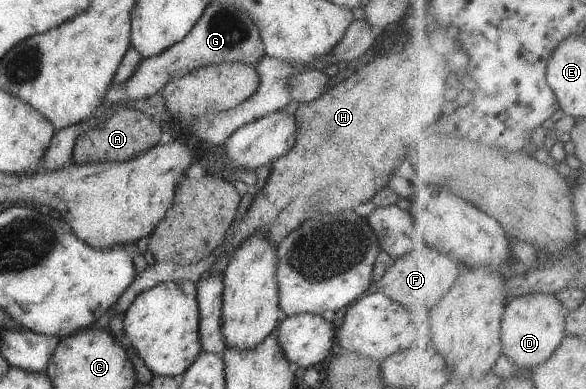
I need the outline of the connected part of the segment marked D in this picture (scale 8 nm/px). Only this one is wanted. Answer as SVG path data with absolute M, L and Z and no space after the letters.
M532 293L513 299L508 304L504 316L504 355L515 364L516 368L533 369L548 363L569 334L567 323L570 312L556 294L552 293Z

